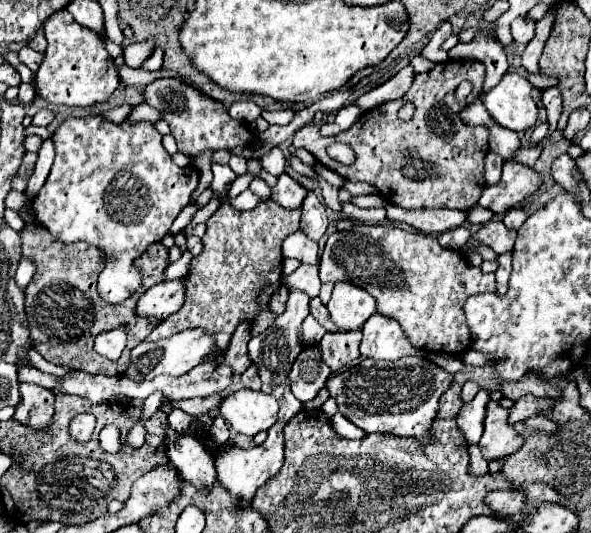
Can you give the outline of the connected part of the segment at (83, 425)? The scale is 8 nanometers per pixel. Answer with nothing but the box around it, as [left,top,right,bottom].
[71,415,95,441]

